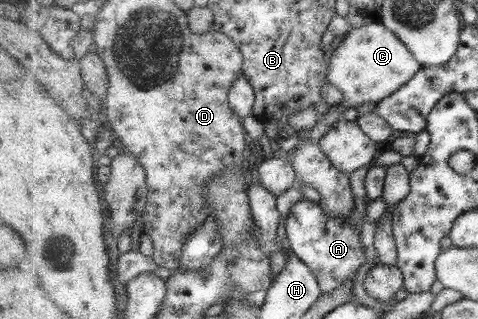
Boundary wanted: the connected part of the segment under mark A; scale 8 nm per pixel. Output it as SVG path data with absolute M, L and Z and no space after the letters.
M300 196L292 206L292 211L286 220L286 235L294 253L303 259L319 279L323 293L333 292L344 286L348 278L354 278L360 265L366 263L366 249L360 243L359 234L354 224L348 223L349 217L328 217L328 213L316 201L310 201Z

